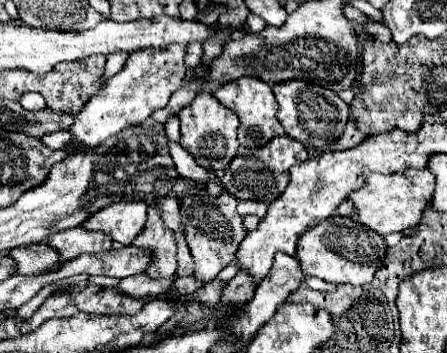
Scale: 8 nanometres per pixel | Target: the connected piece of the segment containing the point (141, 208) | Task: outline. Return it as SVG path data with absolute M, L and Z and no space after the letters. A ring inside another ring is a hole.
M120 201L108 205L106 209L100 209L100 213L94 213L88 221L84 221L82 227L92 233L106 233L110 239L122 245L130 245L140 229L144 229L146 211L148 203Z

